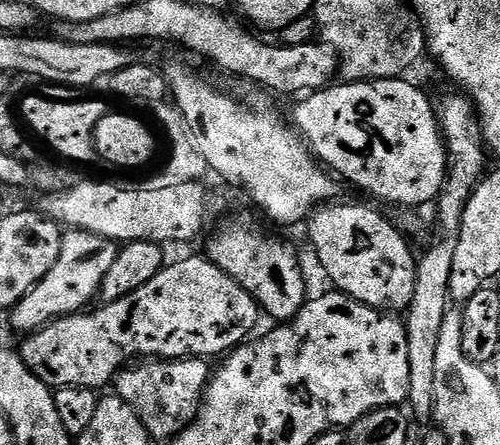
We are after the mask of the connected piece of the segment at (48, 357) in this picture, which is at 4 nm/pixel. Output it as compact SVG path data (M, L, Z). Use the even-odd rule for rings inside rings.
M205 255L186 257L183 261L176 262L175 265L167 264L151 281L144 283L144 287L140 287L136 291L132 291L115 301L105 302L101 307L103 309L91 308L89 311L79 311L70 314L68 317L60 317L57 321L52 321L44 328L29 334L23 340L26 342L23 343L22 349L20 348L20 356L24 364L32 371L32 375L36 375L36 379L40 379L46 385L49 385L51 390L56 390L60 387L88 387L95 391L102 391L102 388L109 381L111 384L123 369L139 359L176 361L184 357L215 359L214 357L219 356L218 358L221 358L223 355L237 349L239 345L243 344L255 332L253 329L257 327L258 317L260 318L258 300L252 295L248 295L248 291L244 291L244 287L240 287L240 283L236 283L236 279L232 279L232 275L224 275L224 271L220 271L220 267L216 267L216 263L212 263L210 258Z

